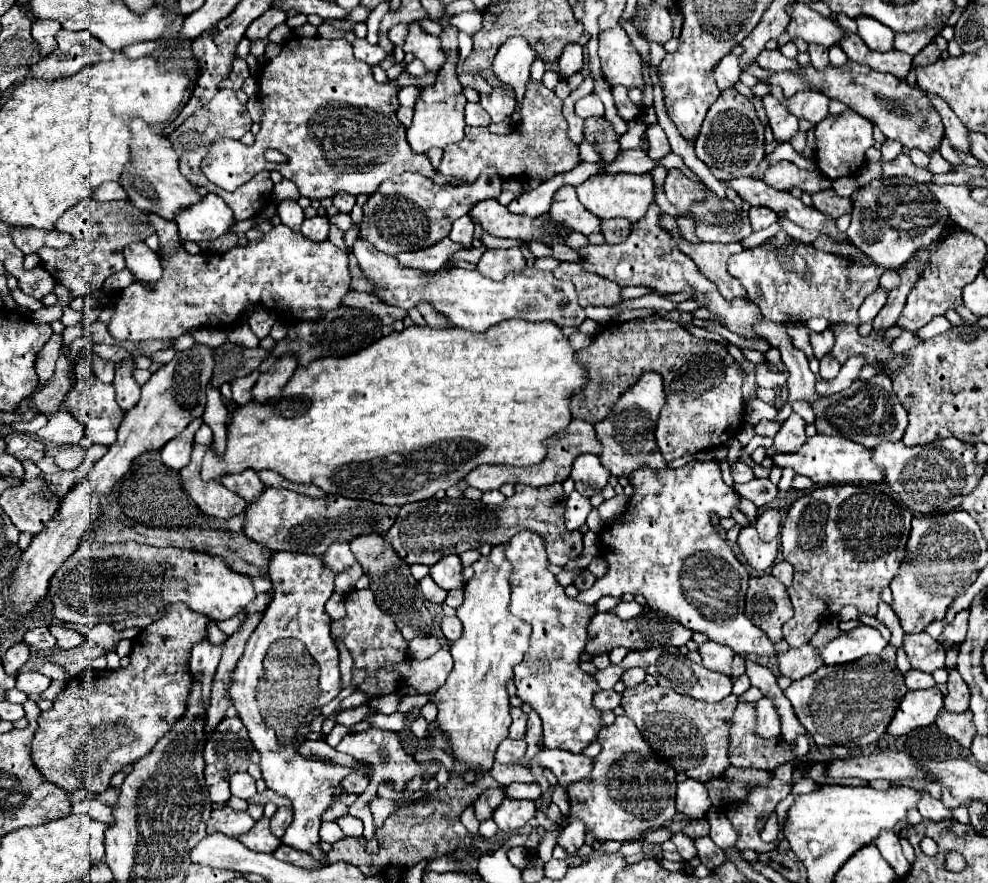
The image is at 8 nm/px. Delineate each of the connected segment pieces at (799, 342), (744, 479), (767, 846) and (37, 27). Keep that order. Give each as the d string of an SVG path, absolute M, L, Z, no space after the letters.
M804 324L788 325L788 334L791 337L795 347L804 352L808 359L814 357L814 352L810 343L810 330L803 326Z
M741 461L731 465L731 475L733 475L735 483L749 483L751 479L755 479L753 469L747 463L741 463Z
M773 779L771 783L767 783L765 787L759 787L755 783L753 791L737 805L733 805L727 811L729 821L733 823L733 827L739 833L739 839L735 843L735 847L739 851L755 851L755 853L767 853L773 851L777 847L777 843L763 843L757 831L757 819L769 819L769 815L775 811L775 805L787 797L791 793L791 785L783 783L781 779Z
M35 19L33 21L33 27L31 27L31 35L33 39L39 43L39 53L41 57L45 55L51 55L57 47L57 41L55 41L55 35L59 31L59 23L55 21L49 21L49 19Z

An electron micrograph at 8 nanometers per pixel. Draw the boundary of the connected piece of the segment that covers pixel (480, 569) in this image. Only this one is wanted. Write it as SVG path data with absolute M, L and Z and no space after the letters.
M503 545L491 549L491 555L479 559L475 565L473 579L465 585L465 601L457 609L457 617L463 623L463 637L451 645L455 667L447 683L435 691L433 703L437 705L437 727L449 739L451 755L467 763L463 779L475 783L477 769L489 771L497 745L507 737L511 715L509 695L505 683L513 675L513 667L521 663L529 649L531 629L521 619L507 615L509 603L509 573L511 563L503 555Z

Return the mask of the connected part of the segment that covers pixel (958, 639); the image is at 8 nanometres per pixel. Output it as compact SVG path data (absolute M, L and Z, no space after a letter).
M969 609L959 611L955 615L955 619L951 621L951 625L945 627L945 631L943 631L945 639L953 641L953 643L963 643L965 635L967 635L967 621L969 621Z

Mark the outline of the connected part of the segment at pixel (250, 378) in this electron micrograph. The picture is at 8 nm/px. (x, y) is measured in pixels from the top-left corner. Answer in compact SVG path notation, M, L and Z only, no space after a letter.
M253 371L253 373L245 375L245 377L239 377L239 379L233 379L233 381L231 381L233 401L235 401L237 405L245 405L245 403L251 401L251 389L253 389L257 377L259 377L259 371Z

